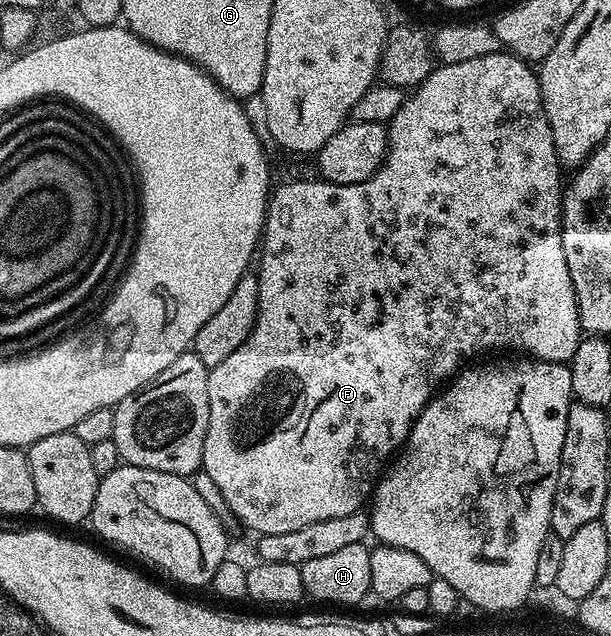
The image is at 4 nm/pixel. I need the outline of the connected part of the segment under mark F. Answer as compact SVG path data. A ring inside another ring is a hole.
M501 51L501 52L498 52L498 53L491 53L491 54L490 54L490 55L481 55L481 57L480 57L480 58L479 58L479 59L466 59L466 63L450 63L450 64L449 64L449 65L442 65L442 64L437 64L437 65L436 65L436 66L435 66L435 68L433 68L433 71L432 71L432 73L431 73L431 74L430 74L430 76L429 76L429 77L428 77L428 78L427 78L427 79L425 79L425 80L424 80L424 81L421 81L421 82L420 82L420 84L419 84L419 85L417 85L417 86L415 86L415 89L414 89L414 91L412 91L412 92L409 92L409 93L408 93L408 94L407 94L407 96L405 96L405 98L404 98L404 102L403 102L403 103L402 103L402 107L398 107L398 111L397 111L397 112L396 112L396 113L395 113L395 114L394 114L394 116L393 116L393 117L392 117L392 119L391 119L391 121L389 121L389 122L387 122L387 125L386 125L386 128L387 128L387 131L388 131L388 156L387 156L387 157L385 157L385 159L384 159L384 162L382 162L382 163L381 163L381 165L380 165L380 169L379 169L379 170L377 170L377 172L376 172L376 174L375 174L375 175L374 175L374 176L373 176L373 177L371 177L371 178L370 178L370 179L366 179L366 180L365 180L365 181L363 181L363 182L362 182L362 183L354 183L354 184L353 184L353 185L335 185L335 184L334 184L334 183L330 183L330 182L329 182L329 181L325 181L325 180L323 180L323 179L315 179L315 180L316 180L316 181L288 181L288 182L286 182L286 183L285 183L285 185L280 185L280 186L278 186L278 187L277 187L277 189L276 189L276 186L275 186L275 189L274 189L274 192L273 192L273 193L272 193L272 194L271 194L271 196L269 196L269 198L268 198L268 214L267 214L267 215L265 215L265 217L264 217L264 232L263 232L263 234L262 234L262 252L261 252L261 253L260 253L260 254L259 254L259 257L258 257L258 265L259 265L259 261L260 261L260 273L259 273L259 272L258 272L258 276L257 276L257 277L256 277L256 282L257 282L257 283L258 283L258 287L259 287L259 288L260 288L260 290L259 290L259 291L258 291L258 311L257 311L257 312L256 312L256 322L255 322L255 323L254 323L254 327L253 327L253 328L252 328L252 330L251 330L251 331L250 331L250 335L249 335L249 336L248 336L248 338L247 338L247 339L245 339L245 341L244 341L244 342L243 342L243 343L242 343L242 347L238 347L238 348L237 348L237 349L236 349L236 350L234 350L234 352L232 352L232 354L231 354L231 355L230 355L230 359L226 359L226 360L225 360L225 361L223 361L223 362L222 362L222 363L218 363L218 364L217 364L217 365L214 365L214 366L211 366L211 369L210 369L210 372L209 372L209 375L208 375L208 394L209 394L209 395L210 395L210 423L209 423L209 424L208 424L208 426L207 426L207 427L206 427L206 443L205 443L205 444L204 444L204 464L203 464L203 466L202 466L202 472L203 472L203 473L205 473L205 474L206 474L206 475L210 475L210 479L214 479L214 484L216 484L216 486L218 486L218 491L222 491L222 499L226 499L226 503L227 503L227 504L228 504L228 509L229 509L229 510L230 510L230 511L231 511L231 513L232 513L232 515L233 515L233 518L235 518L235 520L236 520L236 521L237 521L237 522L238 522L238 521L239 521L239 520L240 520L240 521L241 521L241 523L242 523L242 524L244 524L244 525L245 525L245 527L246 527L246 528L248 528L248 529L253 529L253 531L254 531L254 532L256 532L256 535L283 535L283 533L285 533L285 531L299 531L299 529L301 529L301 528L302 528L302 527L306 527L306 526L308 526L308 524L309 524L309 523L319 523L319 522L320 522L320 520L321 520L321 519L338 519L338 518L339 518L339 517L341 517L341 516L342 516L342 515L350 515L350 514L351 514L351 513L358 513L358 512L361 512L361 510L363 510L363 509L364 509L364 508L365 508L365 505L366 505L366 502L367 502L367 501L368 501L368 500L369 500L369 498L371 498L371 496L372 496L372 494L373 494L373 492L374 492L374 490L375 490L375 488L376 488L376 486L377 486L377 484L378 484L378 482L379 482L379 480L380 480L380 478L381 478L381 476L382 476L382 474L383 474L383 473L384 473L384 472L385 472L385 469L386 469L386 466L387 466L387 465L388 465L388 464L389 464L389 462L391 462L391 461L392 461L392 460L393 460L393 458L395 458L395 457L396 457L396 456L397 456L397 454L399 454L399 452L400 452L400 450L401 450L401 449L403 449L403 447L404 447L404 440L405 440L405 439L406 439L406 438L407 438L407 437L408 437L408 436L409 436L409 435L410 435L410 431L411 431L411 430L412 430L412 425L413 425L413 423L414 423L414 422L416 422L416 420L417 420L417 419L418 419L418 415L419 415L419 414L420 414L420 412L422 412L422 411L423 411L423 410L424 410L424 409L425 409L425 408L426 408L426 406L427 406L427 405L428 405L428 403L429 403L429 401L431 401L431 400L432 400L432 398L433 398L433 397L435 397L435 396L436 396L436 394L437 394L437 392L438 392L438 390L439 390L439 389L440 389L440 388L441 388L441 386L443 386L443 385L444 385L444 384L445 384L445 383L447 383L447 382L449 382L449 381L451 381L451 380L452 380L452 378L453 378L453 377L455 377L455 376L456 376L456 374L457 374L457 373L459 373L459 372L460 372L460 370L461 370L461 368L462 368L462 366L463 366L463 365L464 365L464 364L465 364L465 362L467 362L467 361L464 361L464 360L466 360L466 359L467 359L467 357L476 357L476 356L478 356L478 355L479 355L479 353L492 353L492 352L494 352L494 351L495 351L495 349L513 349L513 351L514 351L514 352L516 352L516 353L513 353L513 354L516 354L516 355L527 355L527 356L528 356L528 357L529 357L529 358L532 358L532 359L535 359L535 360L537 360L537 361L558 361L558 362L561 362L561 363L568 363L568 362L571 362L571 360L572 360L572 356L573 356L573 355L574 355L574 351L578 351L578 347L579 347L579 346L580 346L580 343L581 343L581 340L582 340L582 330L581 330L581 328L580 328L580 316L579 316L579 315L578 315L578 303L577 303L577 302L576 302L576 296L575 296L575 295L574 295L574 283L573 283L573 282L572 282L572 280L571 280L571 279L570 279L570 267L566 267L566 251L562 251L562 231L561 231L561 230L560 230L560 202L561 202L561 200L562 200L562 180L561 180L561 181L560 181L560 172L562 172L562 166L561 166L561 163L560 163L560 160L559 160L559 159L558 159L558 155L557 155L557 154L556 154L556 148L555 148L555 147L554 147L554 139L553 139L553 138L552 138L552 132L551 132L551 131L550 131L550 123L549 123L549 122L548 122L548 120L547 120L547 119L546 119L546 115L545 115L545 114L544 114L544 104L543 104L543 103L542 103L542 99L541 99L541 98L540 98L540 78L539 78L539 76L537 76L537 74L536 74L536 73L535 73L535 72L534 72L534 69L533 69L533 66L532 66L532 65L531 65L531 64L529 64L529 62L527 62L527 61L523 61L523 60L522 60L522 58L520 58L520 57L516 57L516 56L515 56L515 55L513 55L513 54L512 54L512 53L510 53L510 52L507 52L507 51Z

